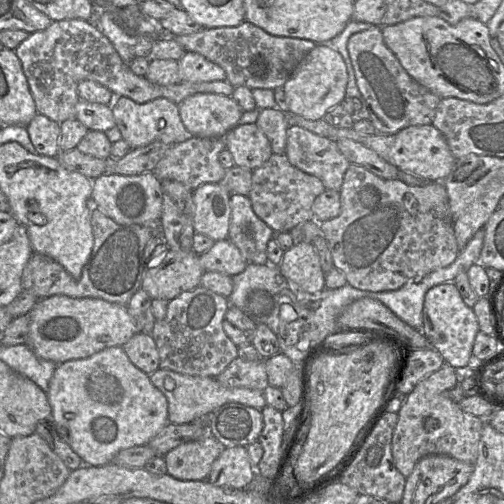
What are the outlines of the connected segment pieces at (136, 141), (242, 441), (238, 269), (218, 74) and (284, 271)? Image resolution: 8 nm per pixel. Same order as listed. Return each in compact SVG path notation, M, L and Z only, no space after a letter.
M114 97L111 109L122 139L131 149L146 146L154 141L173 146L191 137L181 121L178 104L169 99L157 98L138 104L127 97Z
M229 402L207 417L207 433L225 448L243 446L258 441L263 430L261 410Z
M229 239L216 241L210 250L199 255L199 260L204 272L214 271L231 277L243 272L248 264Z
M185 52L178 60L181 81L210 82L226 80L222 67L197 52Z
M296 242L284 252L278 266L281 274L307 293L324 290L325 276L319 255L310 242Z

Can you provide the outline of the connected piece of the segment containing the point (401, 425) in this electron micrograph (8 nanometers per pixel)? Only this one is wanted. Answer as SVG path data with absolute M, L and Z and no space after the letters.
M445 363L438 371L432 373L431 375L427 376L422 381L420 381L418 385L415 387L415 389L408 396L401 396L404 397L404 403L400 411L398 412L399 420L393 434L392 454L397 469L401 472L401 474L404 477L406 478L409 477L413 472L418 461L428 455L447 455L465 463L476 464L479 454L479 441L481 438L482 429L485 425L485 420L464 412L458 403L455 403L448 398L448 392L457 385L458 385L458 372L456 371L455 368Z

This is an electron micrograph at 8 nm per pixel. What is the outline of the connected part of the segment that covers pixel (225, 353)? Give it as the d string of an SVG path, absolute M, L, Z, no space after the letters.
M203 286L170 300L165 318L156 320L151 332L159 353L159 367L189 376L216 378L221 374L238 358L238 346L223 329L223 319L229 306L228 298Z

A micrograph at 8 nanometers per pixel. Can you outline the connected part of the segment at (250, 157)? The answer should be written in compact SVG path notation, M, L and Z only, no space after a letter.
M256 123L236 125L224 136L224 142L235 166L241 168L254 170L273 154L268 138Z

